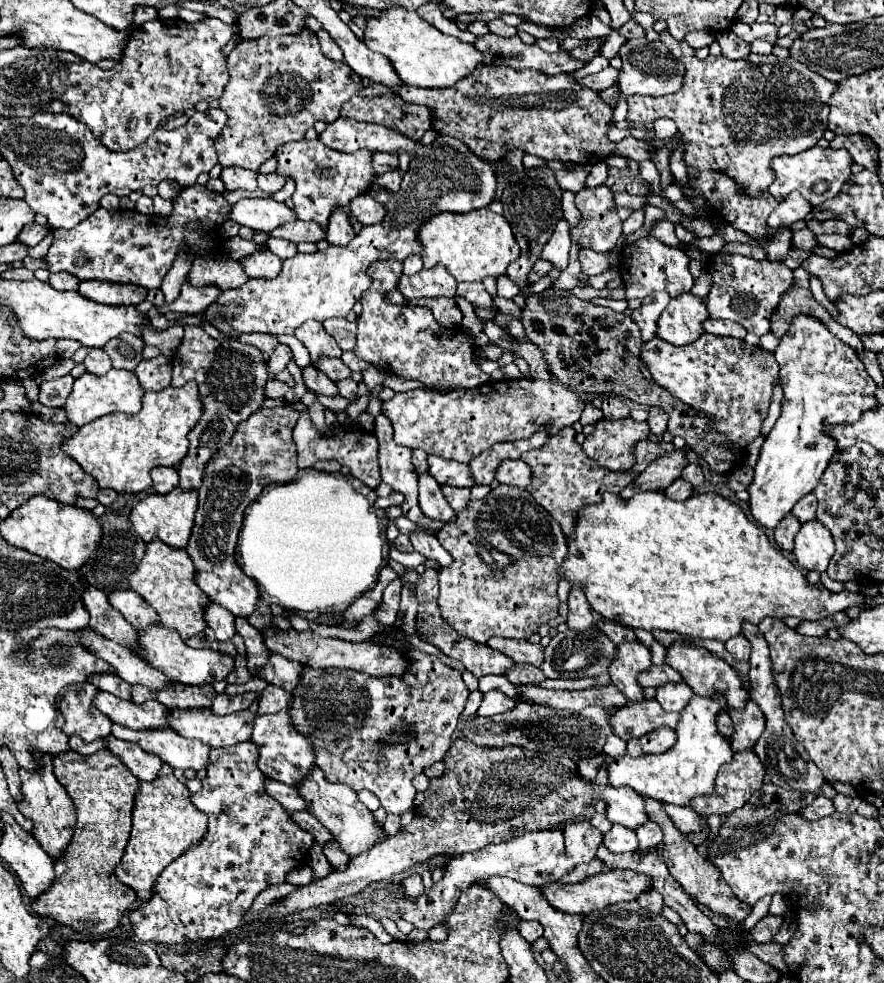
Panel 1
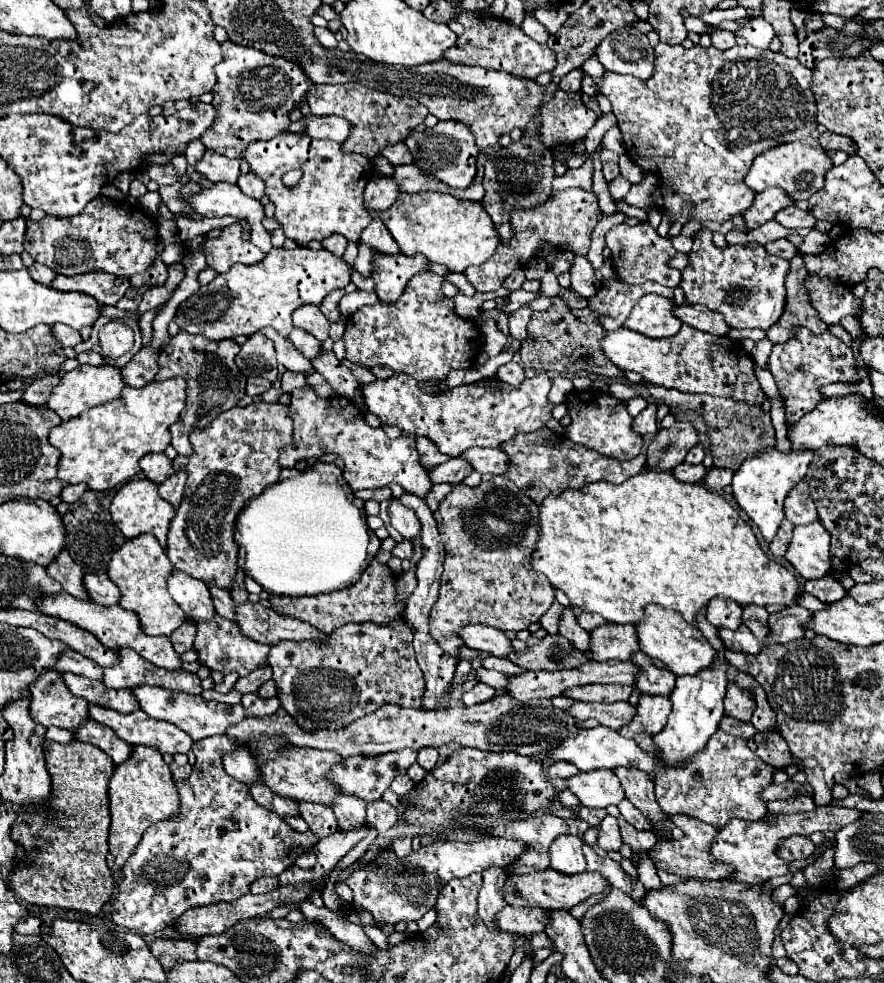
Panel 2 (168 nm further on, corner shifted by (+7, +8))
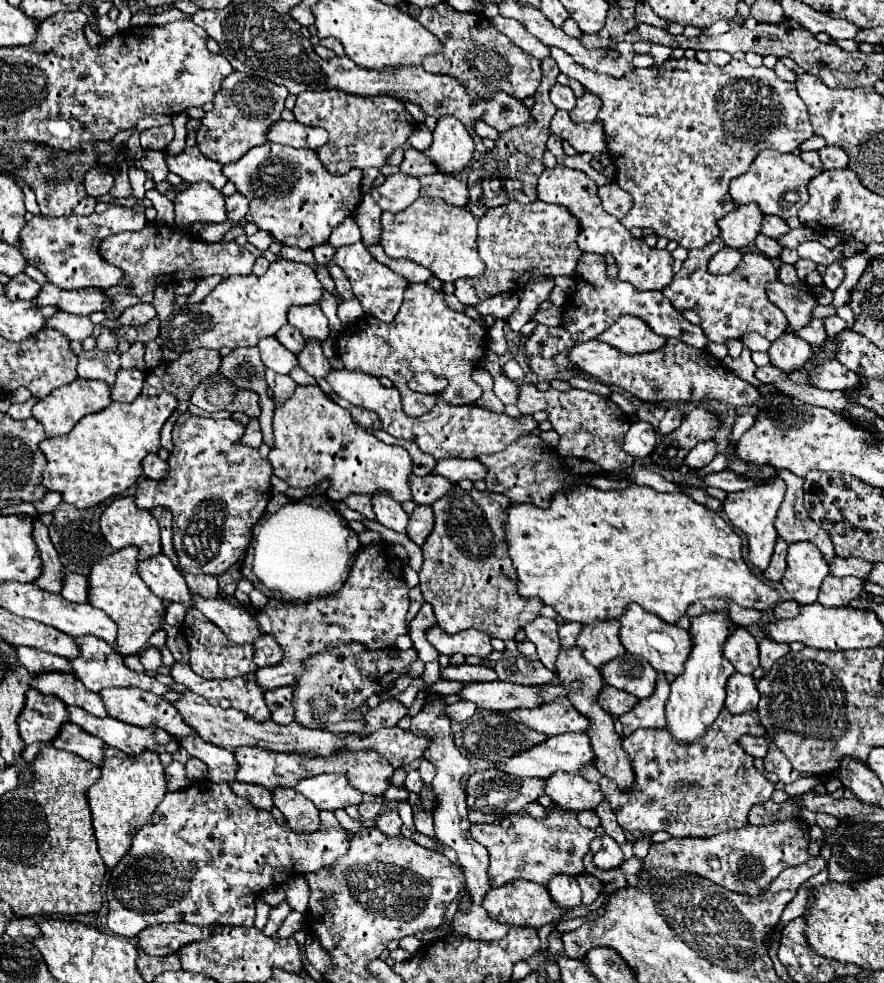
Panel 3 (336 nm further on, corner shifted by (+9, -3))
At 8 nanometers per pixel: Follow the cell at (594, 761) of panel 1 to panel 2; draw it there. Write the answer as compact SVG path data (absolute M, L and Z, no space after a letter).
M554 762L550 768L548 768L548 776L550 778L566 778L566 776L576 776L580 770L574 766L574 764L566 764L566 762Z

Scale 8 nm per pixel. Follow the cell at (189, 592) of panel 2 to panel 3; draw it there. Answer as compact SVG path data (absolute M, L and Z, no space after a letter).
M166 555L140 561L140 577L160 599L168 599L170 603L182 603L186 609L194 607L192 593L184 581L184 575Z

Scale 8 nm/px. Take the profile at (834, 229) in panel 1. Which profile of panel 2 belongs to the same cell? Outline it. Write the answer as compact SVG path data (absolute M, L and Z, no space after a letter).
M790 206L790 208L782 208L782 212L778 212L778 216L774 216L776 222L780 222L784 228L814 228L816 220L814 216L810 216L808 210L800 210L798 206Z

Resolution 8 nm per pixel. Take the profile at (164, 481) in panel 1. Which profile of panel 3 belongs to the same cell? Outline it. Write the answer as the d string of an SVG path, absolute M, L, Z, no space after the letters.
M146 455L146 459L142 461L142 469L144 469L144 477L160 481L168 475L168 463L162 461L158 455Z

